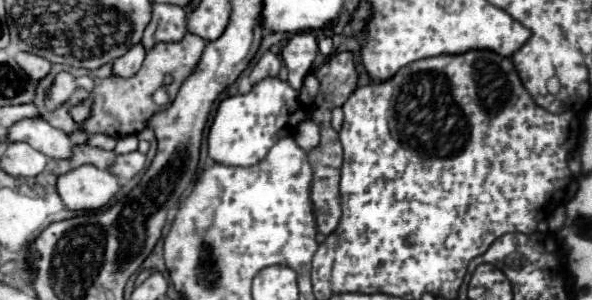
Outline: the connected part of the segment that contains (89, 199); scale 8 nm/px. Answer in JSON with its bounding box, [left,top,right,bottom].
[58,167,120,211]

